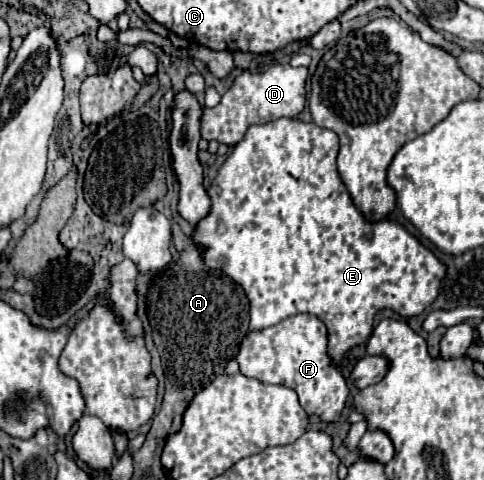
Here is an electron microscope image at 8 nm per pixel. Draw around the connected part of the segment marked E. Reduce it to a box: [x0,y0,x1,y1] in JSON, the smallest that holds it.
[192,118,446,366]

